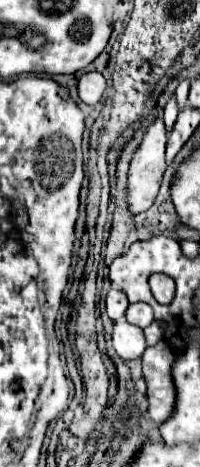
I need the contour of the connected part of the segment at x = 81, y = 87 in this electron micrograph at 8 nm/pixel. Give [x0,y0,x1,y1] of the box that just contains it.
[77,71,105,105]

